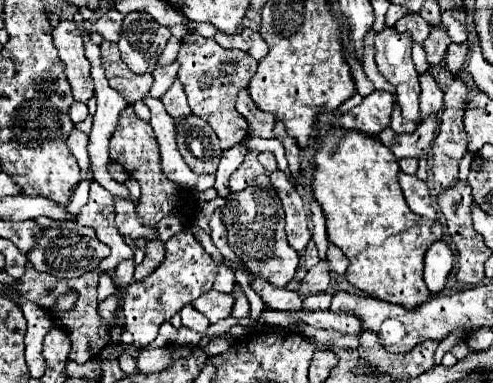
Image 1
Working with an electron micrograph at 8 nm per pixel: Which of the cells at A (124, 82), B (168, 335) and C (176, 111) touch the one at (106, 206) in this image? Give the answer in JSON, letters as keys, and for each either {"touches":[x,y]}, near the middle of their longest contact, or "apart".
{"A":"apart","B":"apart","C":"apart"}

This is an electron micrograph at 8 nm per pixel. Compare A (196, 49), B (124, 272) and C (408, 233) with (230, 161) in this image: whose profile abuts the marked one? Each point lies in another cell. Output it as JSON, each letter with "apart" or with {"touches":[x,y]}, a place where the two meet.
{"A":{"touches":[234,145]},"B":"apart","C":"apart"}

